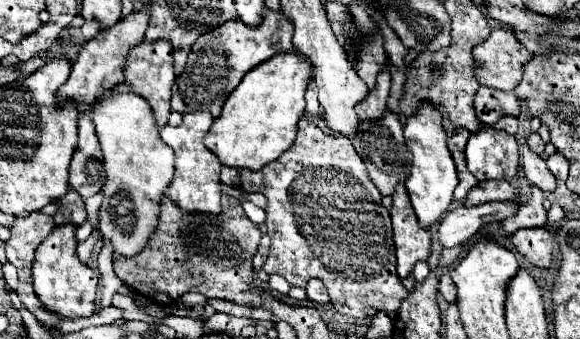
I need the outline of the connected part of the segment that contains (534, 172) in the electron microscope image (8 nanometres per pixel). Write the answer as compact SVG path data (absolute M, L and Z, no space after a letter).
M520 147L520 163L528 181L532 181L542 191L556 189L556 177L546 169L546 161L540 159L530 147Z

